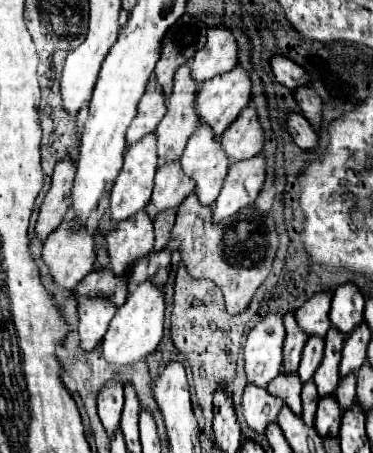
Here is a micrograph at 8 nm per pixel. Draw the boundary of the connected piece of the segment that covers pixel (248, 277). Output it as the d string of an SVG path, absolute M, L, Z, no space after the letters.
M193 193L177 209L177 221L171 235L179 241L179 255L187 273L193 279L211 279L225 291L229 315L239 315L249 307L255 291L271 271L279 245L271 215L261 215L249 205L245 211L233 215L233 219L215 225L211 223L211 209L201 207Z

